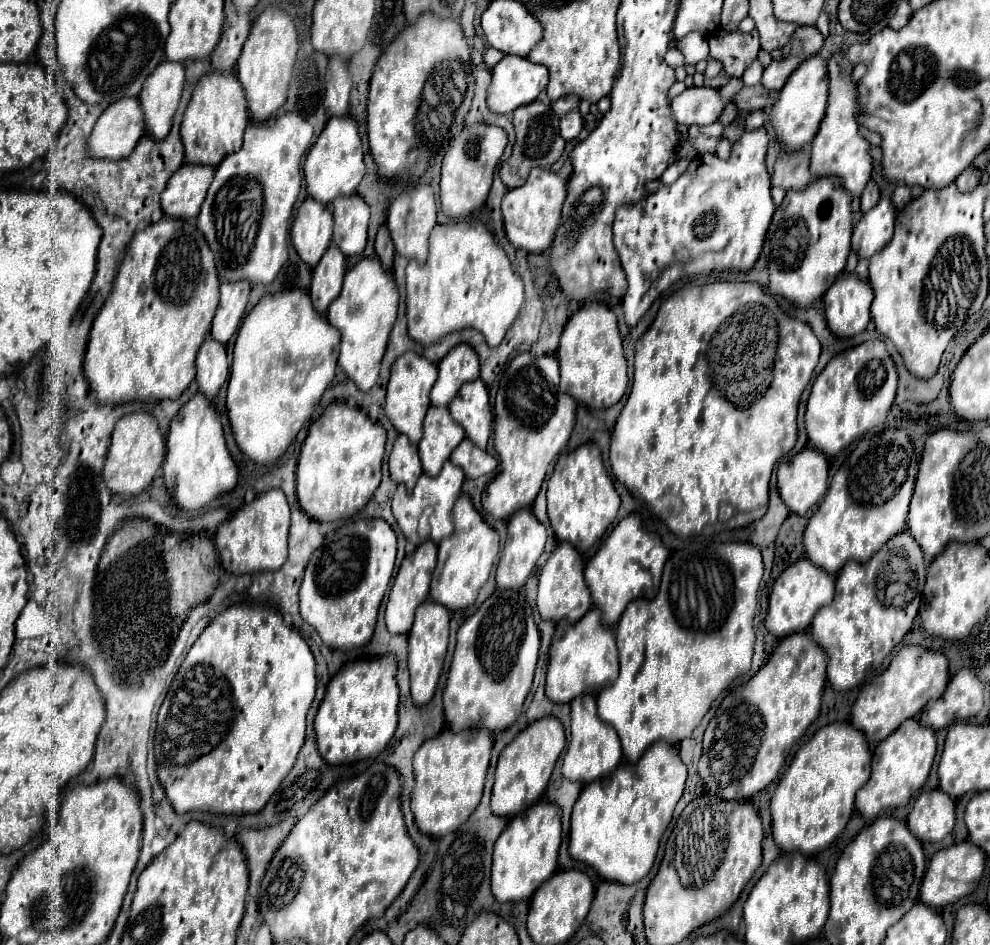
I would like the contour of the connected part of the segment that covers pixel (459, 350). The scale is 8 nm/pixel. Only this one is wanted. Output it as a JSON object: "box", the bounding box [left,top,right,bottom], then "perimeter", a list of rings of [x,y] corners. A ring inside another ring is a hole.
{"box":[430,345,480,405],"perimeter":[[[456,345],[448,355],[438,363],[440,375],[432,387],[430,401],[432,405],[448,405],[458,393],[460,385],[480,377],[480,365],[476,351],[470,345]]]}

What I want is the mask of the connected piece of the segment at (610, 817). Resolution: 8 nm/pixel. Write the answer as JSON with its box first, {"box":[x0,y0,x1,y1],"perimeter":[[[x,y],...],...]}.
{"box":[570,741,686,883],"perimeter":[[[658,741],[646,749],[636,765],[622,763],[604,783],[588,783],[572,809],[570,855],[594,867],[608,881],[638,883],[652,869],[660,837],[684,793],[684,781],[686,769],[676,747]]]}

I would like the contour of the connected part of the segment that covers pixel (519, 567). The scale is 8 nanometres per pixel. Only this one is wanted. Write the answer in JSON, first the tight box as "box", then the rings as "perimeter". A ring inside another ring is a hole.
{"box":[496,507,546,589],"perimeter":[[[528,507],[528,509],[516,511],[508,521],[508,537],[496,567],[496,585],[500,589],[520,589],[526,583],[528,575],[536,569],[536,561],[544,551],[544,543],[546,543],[546,529],[534,517],[532,509]]]}

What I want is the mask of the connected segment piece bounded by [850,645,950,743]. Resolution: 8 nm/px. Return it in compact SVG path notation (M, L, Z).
M904 645L894 655L890 667L878 677L878 681L872 681L862 689L858 701L852 707L850 721L866 735L868 743L880 743L902 721L916 717L930 699L940 699L948 685L948 679L948 659L942 653L920 645Z

